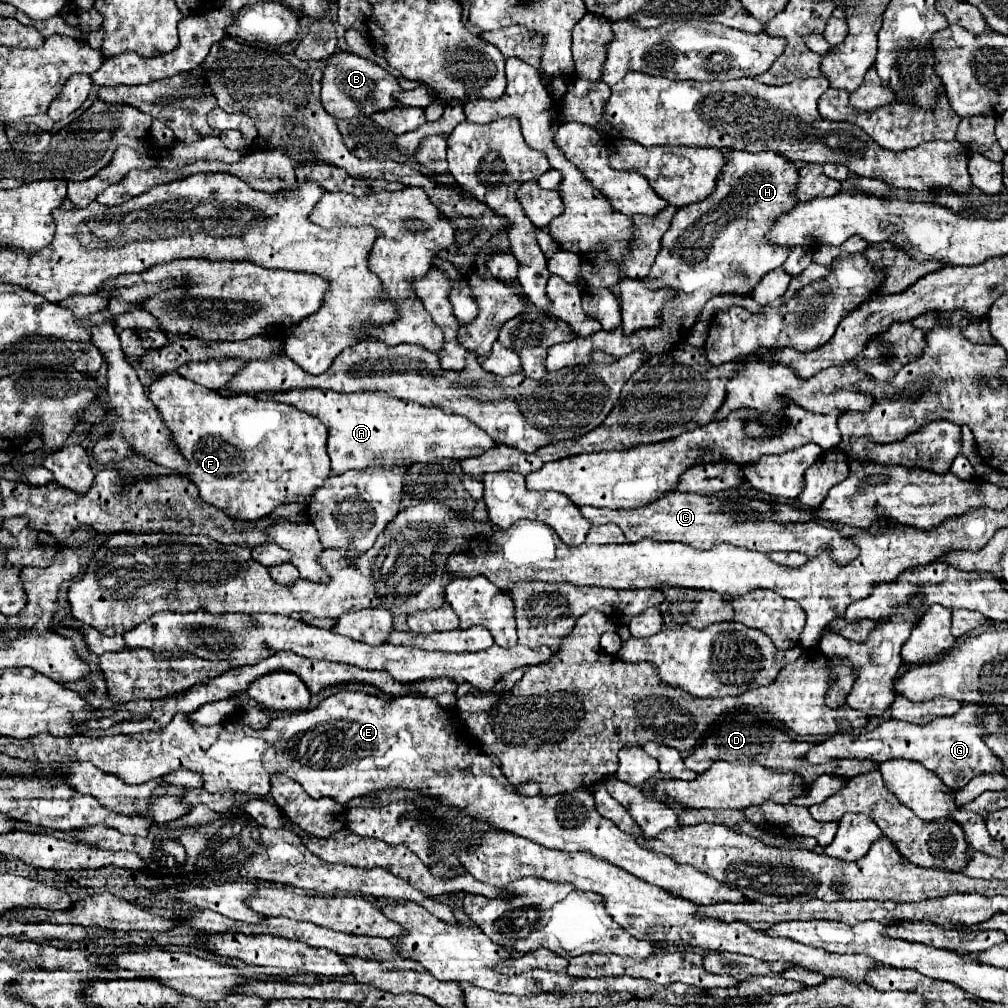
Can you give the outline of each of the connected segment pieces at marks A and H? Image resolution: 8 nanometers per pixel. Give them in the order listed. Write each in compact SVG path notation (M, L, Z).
M298 389L298 391L282 391L278 395L272 395L272 399L278 399L282 403L294 405L298 411L304 411L308 415L318 417L328 427L328 455L332 459L332 471L334 475L340 475L348 469L366 469L374 463L420 463L420 461L432 461L436 457L452 457L452 459L466 459L482 455L496 447L494 439L486 435L480 427L476 427L466 417L444 413L436 407L424 407L412 401L404 401L392 395L380 395L380 393L350 393L342 395L336 391L322 391L322 389Z
M728 151L726 153L726 165L718 177L718 185L716 191L712 195L708 195L708 199L696 203L696 205L688 205L688 207L680 207L680 211L674 215L672 219L672 227L664 233L662 239L662 247L660 253L652 265L652 271L646 277L648 287L674 287L678 291L676 299L668 301L664 311L662 311L662 325L654 327L654 329L644 329L644 331L636 331L636 335L624 335L622 327L614 329L614 331L598 331L590 337L576 337L568 343L558 343L548 347L546 351L546 371L558 371L560 367L568 367L568 365L580 365L588 361L588 355L592 349L602 349L610 355L614 355L616 359L630 355L634 349L644 347L650 355L658 355L658 353L668 353L670 349L676 349L676 345L686 341L688 329L694 327L696 317L700 315L700 311L704 309L706 301L710 301L716 295L724 295L724 293L750 293L752 287L756 287L756 283L760 283L760 279L768 273L778 269L784 259L788 257L788 247L774 247L772 243L768 243L764 239L764 235L768 233L770 225L774 223L774 219L782 213L782 211L790 211L798 201L794 197L794 187L798 183L798 169L784 157L780 155L772 155L772 151L764 151L764 153L748 153L748 151Z

